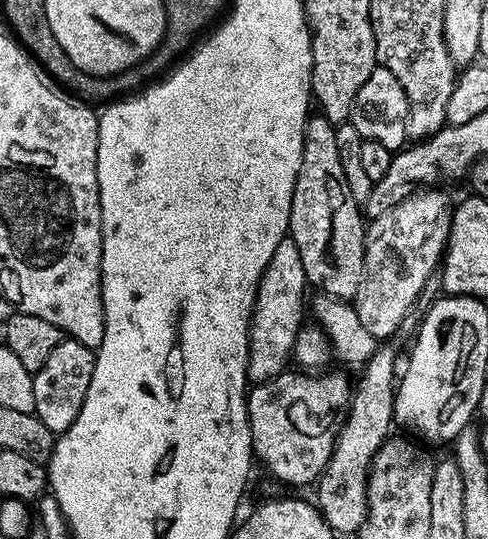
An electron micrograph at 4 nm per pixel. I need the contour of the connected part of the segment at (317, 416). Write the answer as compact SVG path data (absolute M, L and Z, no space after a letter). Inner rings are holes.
M287 369L267 383L256 383L249 388L246 397L246 411L250 415L250 432L254 446L255 460L266 466L266 471L274 479L287 483L290 487L313 484L334 452L334 442L342 427L352 398L352 383L342 375L322 375L326 373L299 373Z

